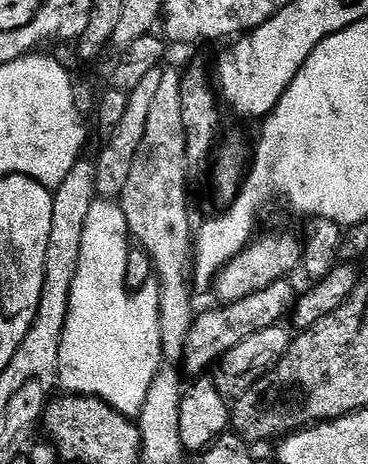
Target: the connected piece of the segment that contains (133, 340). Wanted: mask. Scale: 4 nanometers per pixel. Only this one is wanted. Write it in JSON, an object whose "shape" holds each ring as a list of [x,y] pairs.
{"shape":[[[94,201],[91,213],[87,213],[87,229],[83,229],[83,249],[79,249],[79,269],[75,273],[75,285],[71,285],[67,325],[63,329],[59,345],[57,381],[62,392],[102,399],[119,414],[136,420],[147,401],[147,389],[151,389],[151,381],[163,365],[159,329],[161,301],[156,290],[146,290],[145,299],[141,293],[131,293],[125,281],[130,250],[129,226],[120,202]]]}

